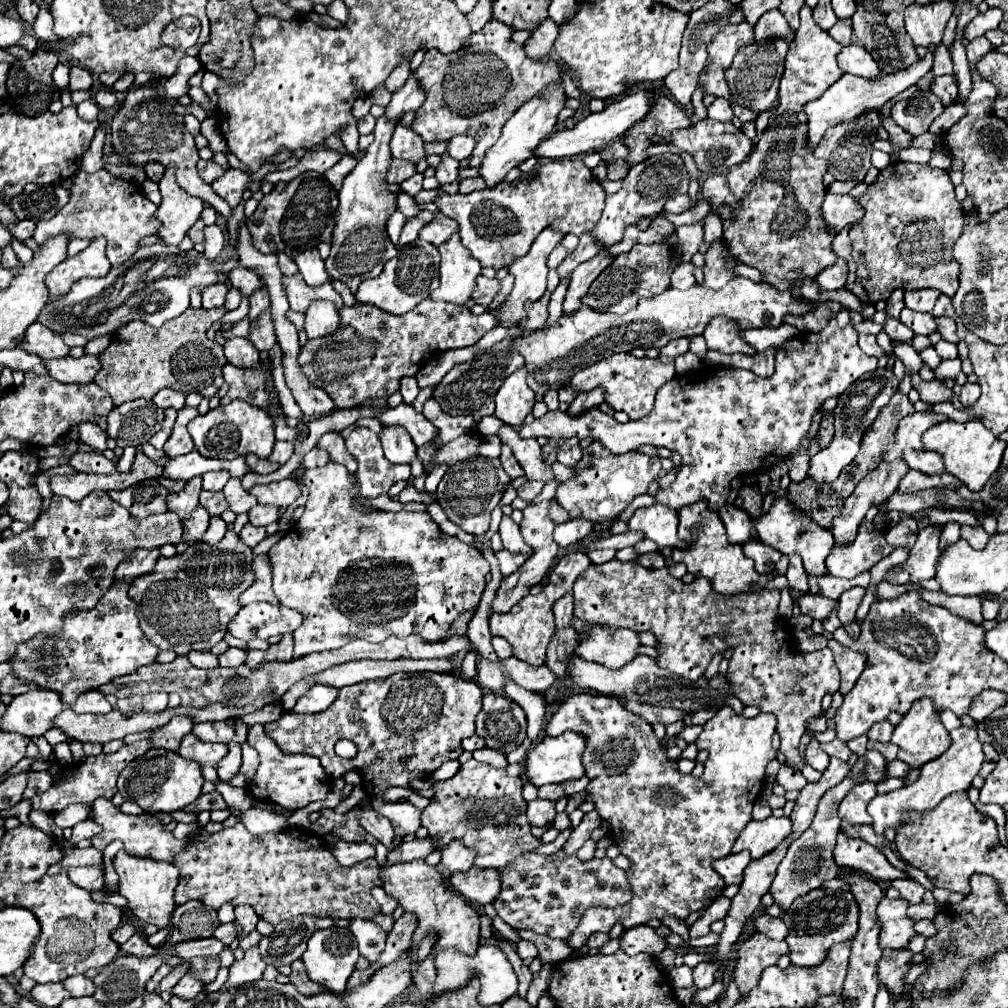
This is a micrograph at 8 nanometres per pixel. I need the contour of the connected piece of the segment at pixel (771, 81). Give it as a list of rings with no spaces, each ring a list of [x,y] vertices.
[[[782,39],[756,41],[752,45],[744,47],[734,57],[732,65],[726,69],[726,81],[732,89],[732,99],[740,105],[752,105],[752,109],[756,109],[756,113],[770,109],[778,97],[778,81],[780,81],[780,73],[784,71],[786,53],[788,53],[788,43]]]

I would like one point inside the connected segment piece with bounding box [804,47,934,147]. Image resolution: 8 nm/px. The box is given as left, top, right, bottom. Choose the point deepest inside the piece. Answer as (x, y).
(847, 98)

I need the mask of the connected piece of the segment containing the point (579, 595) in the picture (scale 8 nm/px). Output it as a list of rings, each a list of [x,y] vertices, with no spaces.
[[[612,559],[602,565],[592,565],[592,569],[582,573],[580,581],[576,581],[574,585],[574,617],[584,619],[590,625],[604,625],[612,631],[622,627],[628,627],[632,631],[652,631],[658,639],[658,653],[660,653],[656,661],[664,665],[664,669],[670,669],[672,673],[678,673],[682,677],[688,679],[700,677],[700,673],[704,673],[706,663],[714,657],[714,653],[732,647],[734,655],[730,659],[728,679],[736,689],[736,697],[744,705],[758,705],[760,711],[774,713],[778,717],[778,735],[782,739],[780,753],[786,757],[788,767],[800,771],[806,765],[806,759],[798,751],[800,737],[806,731],[806,721],[810,717],[820,715],[822,711],[820,703],[826,693],[838,691],[840,673],[836,669],[832,651],[828,647],[814,653],[798,653],[790,649],[792,643],[788,641],[788,631],[786,631],[788,627],[778,617],[778,613],[774,613],[778,609],[778,601],[780,601],[780,591],[736,593],[726,597],[716,593],[708,579],[696,577],[690,585],[684,585],[682,579],[670,575],[668,567],[646,569],[634,561],[622,563],[618,559]]]

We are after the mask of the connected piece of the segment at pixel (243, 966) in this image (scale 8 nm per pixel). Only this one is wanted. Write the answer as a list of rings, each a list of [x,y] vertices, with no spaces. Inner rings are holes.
[[[258,947],[246,951],[244,959],[242,961],[236,961],[232,967],[230,967],[230,975],[228,975],[228,981],[224,983],[222,989],[230,989],[230,987],[236,987],[236,985],[246,985],[246,983],[254,983],[254,981],[260,981],[262,979],[262,973],[264,973],[266,965],[258,953]]]

